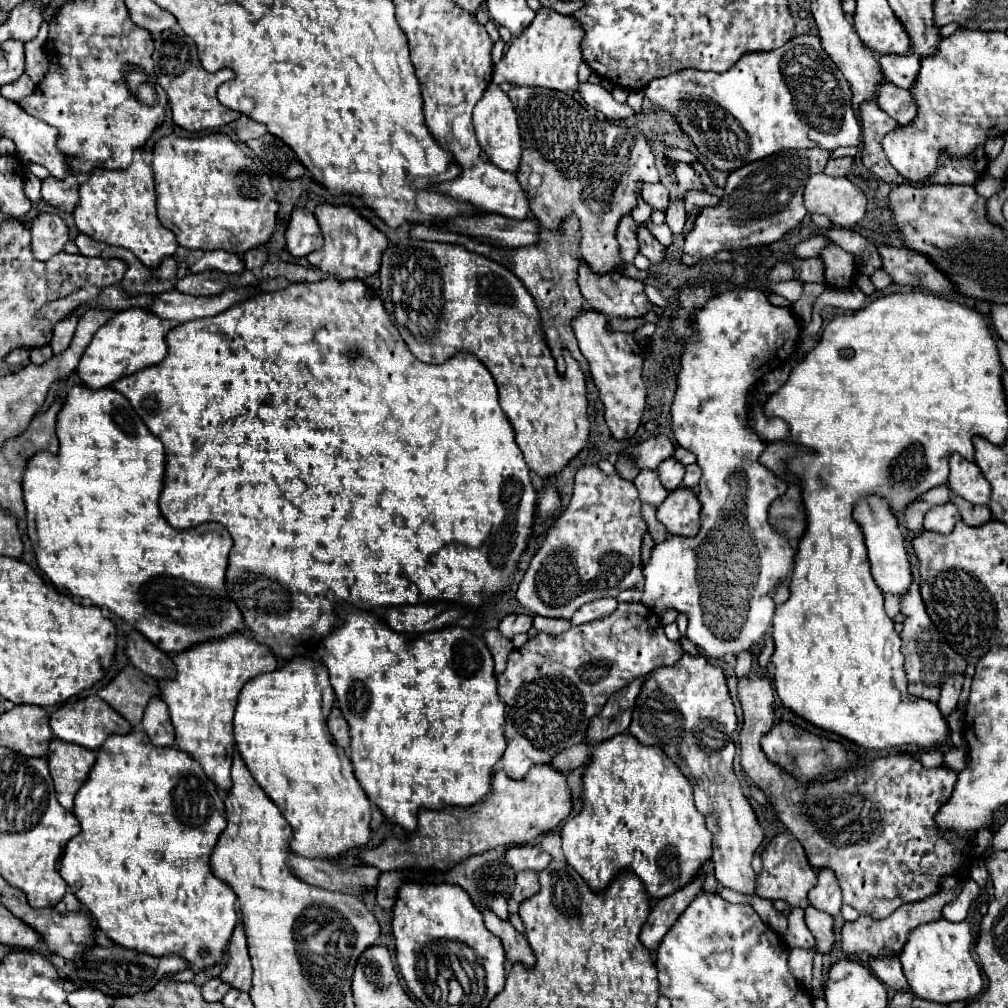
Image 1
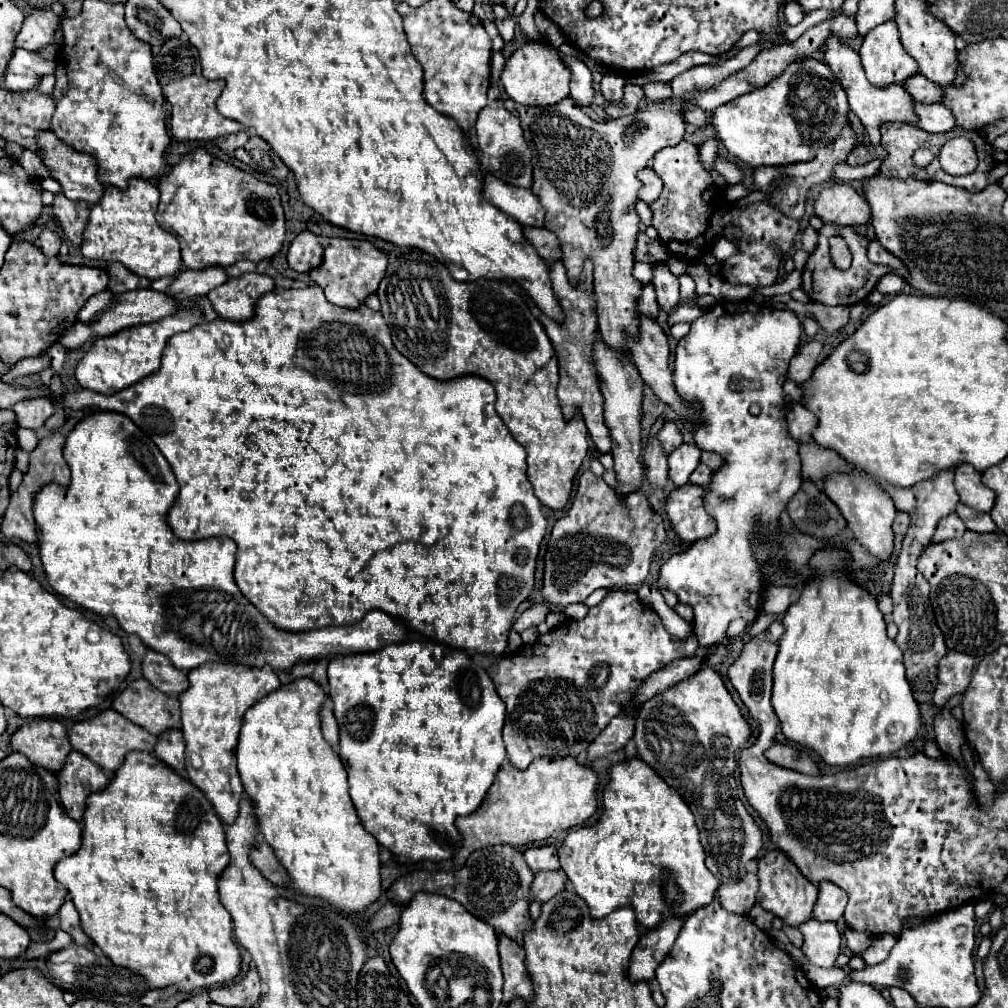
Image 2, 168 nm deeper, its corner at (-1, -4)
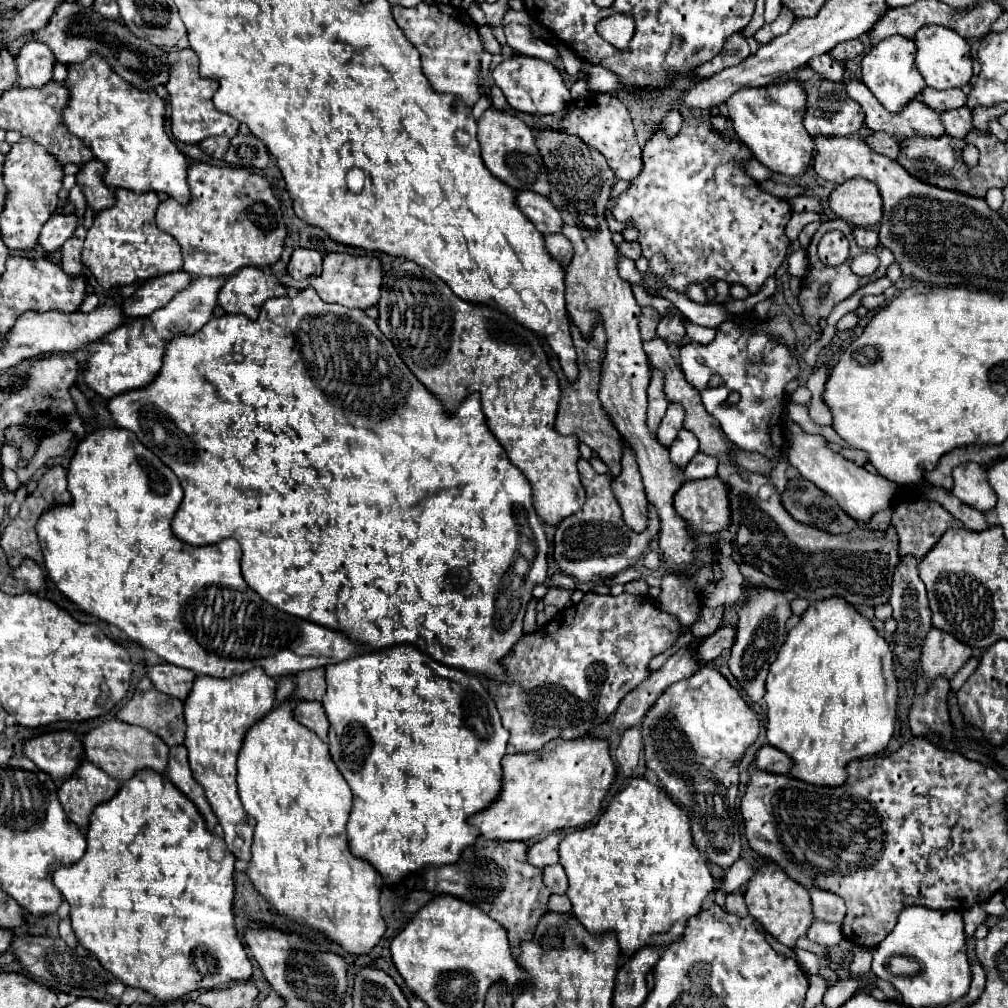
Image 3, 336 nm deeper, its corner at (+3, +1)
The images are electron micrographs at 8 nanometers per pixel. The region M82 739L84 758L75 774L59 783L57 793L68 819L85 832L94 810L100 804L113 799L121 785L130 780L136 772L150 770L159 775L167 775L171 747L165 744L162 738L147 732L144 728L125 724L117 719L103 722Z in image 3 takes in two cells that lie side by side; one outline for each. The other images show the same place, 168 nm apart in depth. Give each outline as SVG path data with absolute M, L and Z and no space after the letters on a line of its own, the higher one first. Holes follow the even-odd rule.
M117 719L103 722L82 738L84 758L101 768L106 775L114 780L125 783L136 772L150 770L159 775L167 775L169 753L171 747L162 741L162 738L147 732L144 728L125 724Z
M83 758L75 774L59 783L58 799L68 819L85 832L94 810L113 799L121 785L121 781L114 780Z

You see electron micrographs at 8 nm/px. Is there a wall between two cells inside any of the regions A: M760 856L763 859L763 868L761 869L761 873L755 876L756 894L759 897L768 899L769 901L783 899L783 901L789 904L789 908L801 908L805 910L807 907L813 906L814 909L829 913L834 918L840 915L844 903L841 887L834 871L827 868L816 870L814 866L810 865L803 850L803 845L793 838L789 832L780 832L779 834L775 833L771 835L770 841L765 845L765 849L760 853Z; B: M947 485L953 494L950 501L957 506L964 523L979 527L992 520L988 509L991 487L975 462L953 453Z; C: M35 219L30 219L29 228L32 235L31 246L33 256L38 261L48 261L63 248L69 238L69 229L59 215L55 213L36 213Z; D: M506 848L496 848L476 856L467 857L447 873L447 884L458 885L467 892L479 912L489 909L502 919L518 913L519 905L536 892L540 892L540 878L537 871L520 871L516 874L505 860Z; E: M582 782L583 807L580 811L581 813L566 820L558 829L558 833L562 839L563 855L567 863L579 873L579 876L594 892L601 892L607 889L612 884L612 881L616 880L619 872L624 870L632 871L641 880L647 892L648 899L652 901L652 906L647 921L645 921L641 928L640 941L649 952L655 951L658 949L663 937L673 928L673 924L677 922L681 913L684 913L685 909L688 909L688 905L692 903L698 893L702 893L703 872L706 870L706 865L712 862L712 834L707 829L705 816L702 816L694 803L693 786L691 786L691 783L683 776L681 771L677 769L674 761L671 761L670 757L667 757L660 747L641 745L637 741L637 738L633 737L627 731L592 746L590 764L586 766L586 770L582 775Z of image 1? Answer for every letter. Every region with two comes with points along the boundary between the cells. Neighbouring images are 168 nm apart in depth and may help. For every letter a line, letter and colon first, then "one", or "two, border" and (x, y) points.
A: two, border (818, 870), (816, 882), (807, 894), (810, 905)
B: two, border (953, 495), (961, 496), (974, 504), (987, 506)
C: one
D: two, border (516, 874), (515, 884), (508, 896), (507, 902), (510, 913)
E: two, border (702, 873), (695, 876), (675, 892), (652, 901)

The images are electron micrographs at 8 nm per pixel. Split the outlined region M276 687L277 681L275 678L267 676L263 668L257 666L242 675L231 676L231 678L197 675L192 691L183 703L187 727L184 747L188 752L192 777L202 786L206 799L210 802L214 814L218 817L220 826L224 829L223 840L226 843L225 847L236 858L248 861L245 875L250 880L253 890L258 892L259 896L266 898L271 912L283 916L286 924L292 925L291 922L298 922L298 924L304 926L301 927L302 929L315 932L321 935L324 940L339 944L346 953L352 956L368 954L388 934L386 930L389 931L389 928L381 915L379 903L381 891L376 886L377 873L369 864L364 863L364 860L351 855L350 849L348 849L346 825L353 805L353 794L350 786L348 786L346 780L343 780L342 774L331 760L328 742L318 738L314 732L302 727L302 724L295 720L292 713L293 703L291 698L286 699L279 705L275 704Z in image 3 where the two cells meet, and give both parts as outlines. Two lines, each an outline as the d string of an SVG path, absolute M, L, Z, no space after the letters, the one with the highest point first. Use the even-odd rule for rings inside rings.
M255 666L242 675L231 676L231 678L219 678L215 676L197 675L192 691L184 704L184 718L186 722L186 733L184 747L188 752L188 760L192 777L202 786L206 799L211 804L214 814L223 830L225 847L238 859L249 861L251 858L251 846L255 830L255 818L244 810L240 800L237 785L237 758L243 746L246 733L257 722L264 719L268 712L275 707L275 691L277 681L267 676L263 668Z
M291 698L286 699L279 705L275 705L272 711L264 716L264 719L251 726L250 730L248 730L237 758L239 797L246 813L255 818L251 858L248 861L248 866L246 866L245 875L250 880L253 890L258 892L259 896L266 898L271 912L283 916L286 924L292 925L291 922L298 922L298 924L304 926L301 927L302 929L315 932L321 935L324 940L339 944L346 953L352 956L365 955L370 953L373 950L372 948L375 948L380 940L388 934L386 930L389 931L388 925L381 915L379 903L381 891L376 886L377 873L369 864L364 863L364 860L351 855L350 849L348 849L346 825L353 805L353 794L350 786L348 786L346 780L343 780L342 774L340 774L340 771L331 760L328 742L315 736L314 732L308 730L308 728L302 727L302 724L295 720L292 710L293 703Z

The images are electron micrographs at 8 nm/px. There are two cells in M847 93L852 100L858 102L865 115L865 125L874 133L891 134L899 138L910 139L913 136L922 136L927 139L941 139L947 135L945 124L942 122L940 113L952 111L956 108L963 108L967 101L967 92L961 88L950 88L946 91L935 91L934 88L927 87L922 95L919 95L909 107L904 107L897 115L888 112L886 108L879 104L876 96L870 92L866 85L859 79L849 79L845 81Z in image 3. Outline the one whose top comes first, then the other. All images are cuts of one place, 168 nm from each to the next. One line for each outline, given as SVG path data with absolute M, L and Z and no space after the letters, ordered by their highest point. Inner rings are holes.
M849 79L845 81L845 85L848 96L862 107L865 115L865 125L874 133L891 134L892 136L905 139L910 139L913 136L922 136L927 139L941 139L942 136L947 135L940 113L926 106L918 98L913 103L910 103L909 107L904 107L897 115L893 115L893 112L888 112L886 108L882 107L882 104L879 104L876 96L870 92L861 80Z
M927 87L919 101L924 102L929 108L936 112L952 111L956 108L963 108L967 101L967 92L961 88L950 88L946 91L935 91L934 88Z

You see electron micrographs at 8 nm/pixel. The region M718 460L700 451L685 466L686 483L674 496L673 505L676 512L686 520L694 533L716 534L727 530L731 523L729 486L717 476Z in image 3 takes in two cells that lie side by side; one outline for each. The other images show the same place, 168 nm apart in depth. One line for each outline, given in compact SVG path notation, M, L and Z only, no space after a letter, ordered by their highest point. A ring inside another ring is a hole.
M698 451L688 465L683 468L686 480L703 480L717 476L717 464L717 459Z
M718 476L686 481L674 496L673 505L694 533L712 535L730 527L729 486Z

